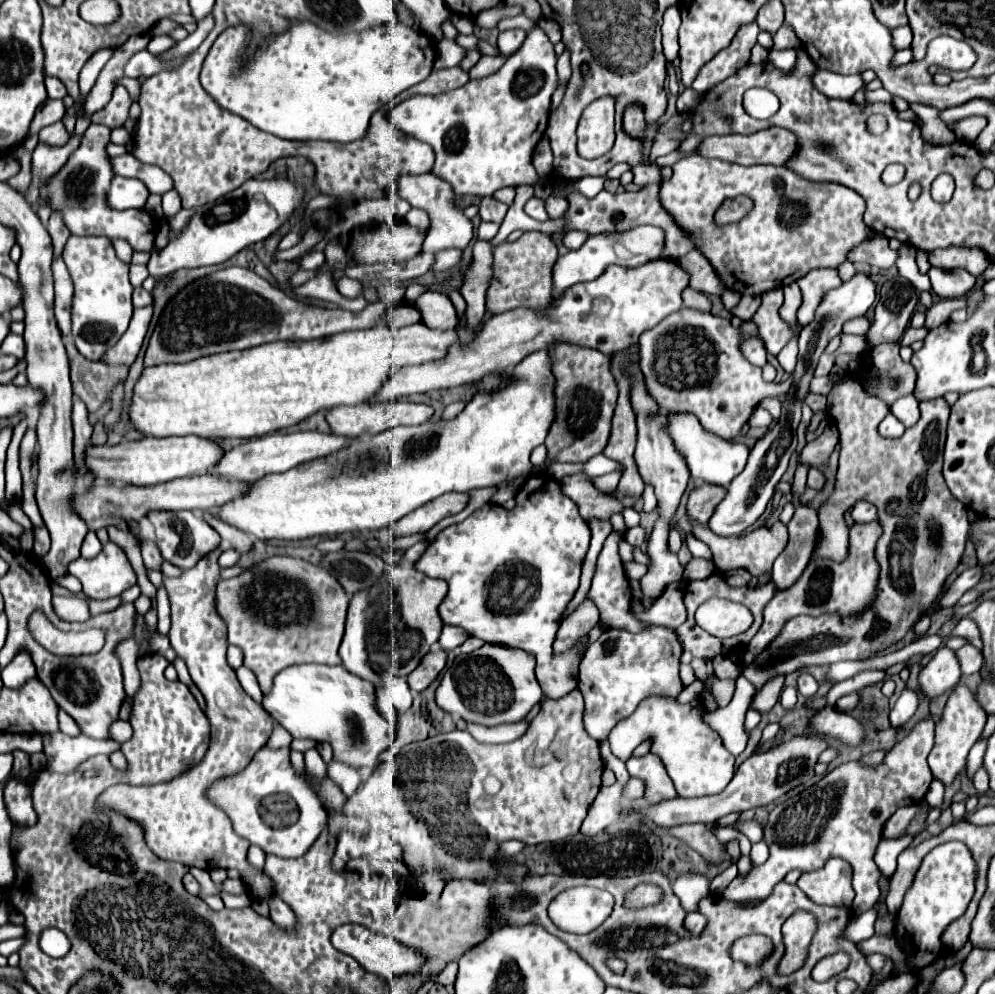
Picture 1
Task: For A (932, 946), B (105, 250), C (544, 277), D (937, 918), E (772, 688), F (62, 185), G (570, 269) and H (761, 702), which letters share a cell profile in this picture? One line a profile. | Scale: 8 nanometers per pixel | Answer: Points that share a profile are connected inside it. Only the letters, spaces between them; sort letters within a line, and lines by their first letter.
A D
B
C
E H
F
G

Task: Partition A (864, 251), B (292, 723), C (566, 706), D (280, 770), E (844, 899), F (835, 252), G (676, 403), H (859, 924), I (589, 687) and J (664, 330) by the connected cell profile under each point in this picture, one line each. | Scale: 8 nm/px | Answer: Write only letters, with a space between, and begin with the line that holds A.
A
B
C
D
E
F
G J
H
I

